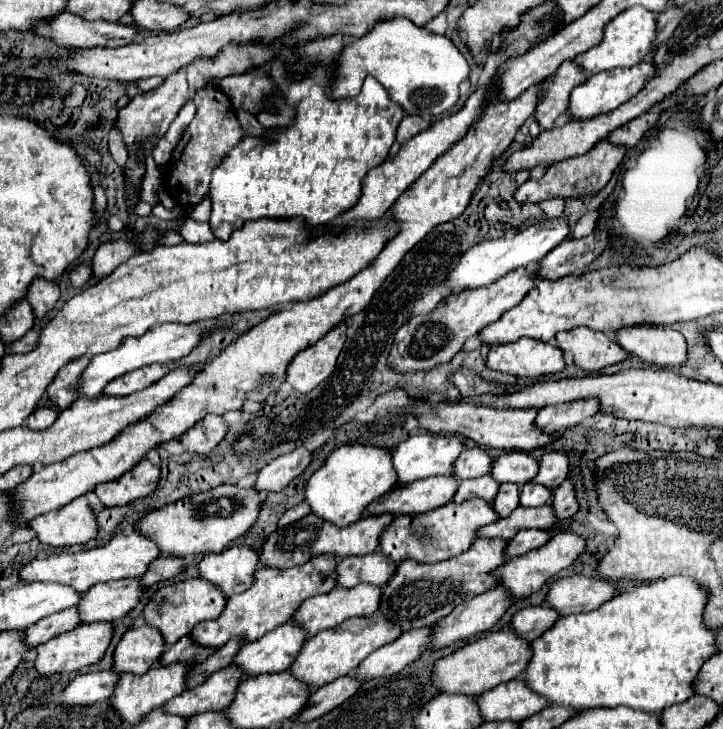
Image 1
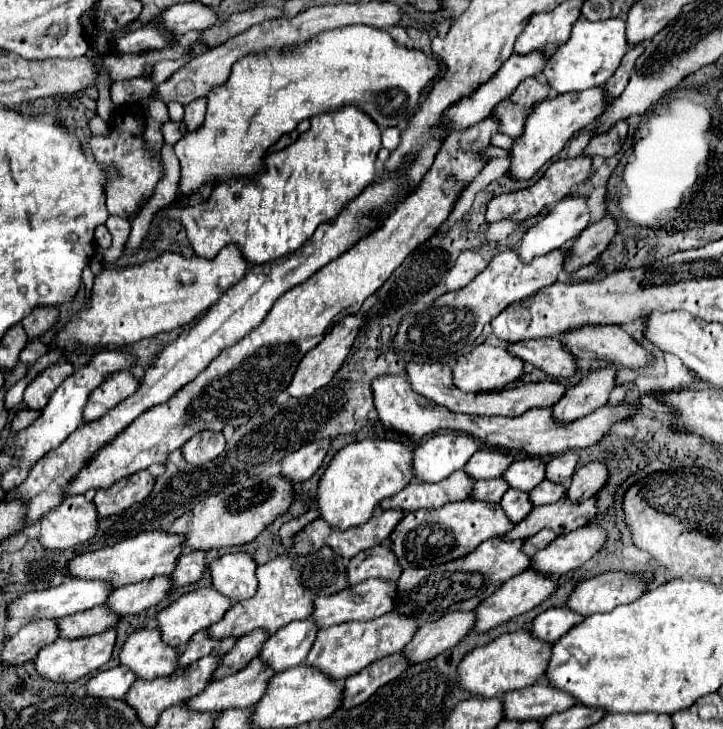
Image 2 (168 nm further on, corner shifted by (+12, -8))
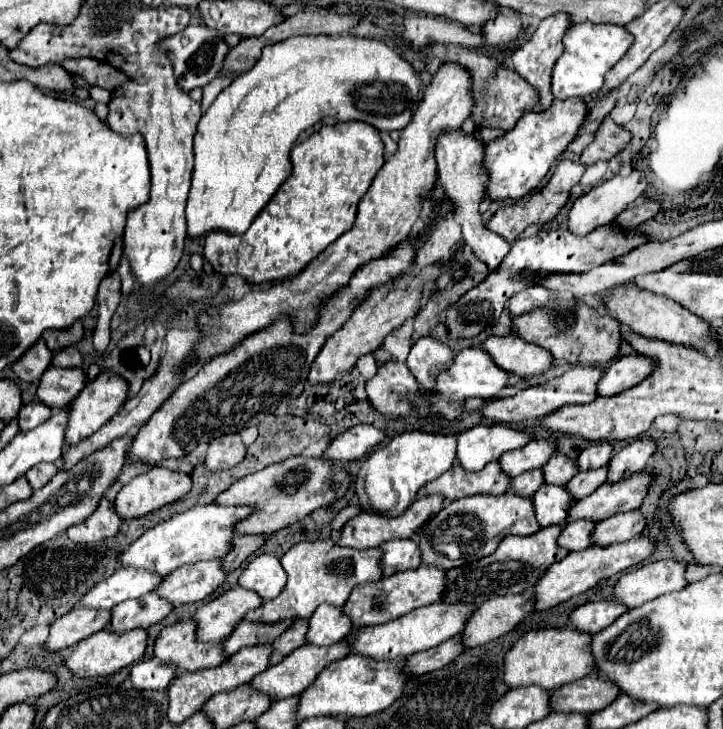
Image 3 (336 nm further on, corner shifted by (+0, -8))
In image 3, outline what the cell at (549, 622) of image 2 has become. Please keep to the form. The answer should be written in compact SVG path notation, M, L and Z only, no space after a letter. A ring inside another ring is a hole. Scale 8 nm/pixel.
M598 601L598 603L586 603L576 607L570 613L570 627L594 635L608 627L618 615L628 611L626 607L620 607L616 601Z

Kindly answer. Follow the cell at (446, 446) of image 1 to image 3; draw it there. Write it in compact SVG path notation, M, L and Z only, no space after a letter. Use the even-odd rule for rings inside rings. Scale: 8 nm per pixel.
M476 425L458 435L456 465L464 471L480 471L502 453L518 449L532 439L528 431L514 431L506 425Z

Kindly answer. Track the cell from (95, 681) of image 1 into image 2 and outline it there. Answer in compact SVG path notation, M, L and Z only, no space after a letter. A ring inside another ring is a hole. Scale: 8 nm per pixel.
M118 665L108 671L100 671L96 677L88 681L88 695L100 697L100 699L122 699L128 693L128 687L136 681L136 675L124 667Z

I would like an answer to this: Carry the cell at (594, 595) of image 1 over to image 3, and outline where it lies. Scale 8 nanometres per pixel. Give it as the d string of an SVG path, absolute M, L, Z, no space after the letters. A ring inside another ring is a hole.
M666 559L666 561L656 561L624 573L616 581L612 599L632 609L664 593L680 591L684 585L686 585L684 565L674 559Z

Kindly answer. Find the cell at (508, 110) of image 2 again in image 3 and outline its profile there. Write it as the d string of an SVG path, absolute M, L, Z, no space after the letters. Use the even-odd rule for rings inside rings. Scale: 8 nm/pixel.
M428 45L424 47L424 63L428 63L430 59L440 59L440 61L456 61L464 67L470 67L470 71L474 71L472 75L472 91L474 91L474 123L476 127L498 127L504 131L510 131L518 119L532 111L538 105L538 89L532 87L524 77L520 77L516 71L508 69L506 65L498 65L496 61L492 61L490 57L466 49L466 47L444 47L444 45Z

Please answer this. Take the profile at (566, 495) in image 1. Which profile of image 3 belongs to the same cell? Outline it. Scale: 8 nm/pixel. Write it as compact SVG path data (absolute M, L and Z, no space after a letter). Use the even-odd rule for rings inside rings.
M634 439L622 451L618 451L608 463L608 483L618 483L628 479L628 475L638 473L646 467L646 461L654 453L656 445L650 439Z

